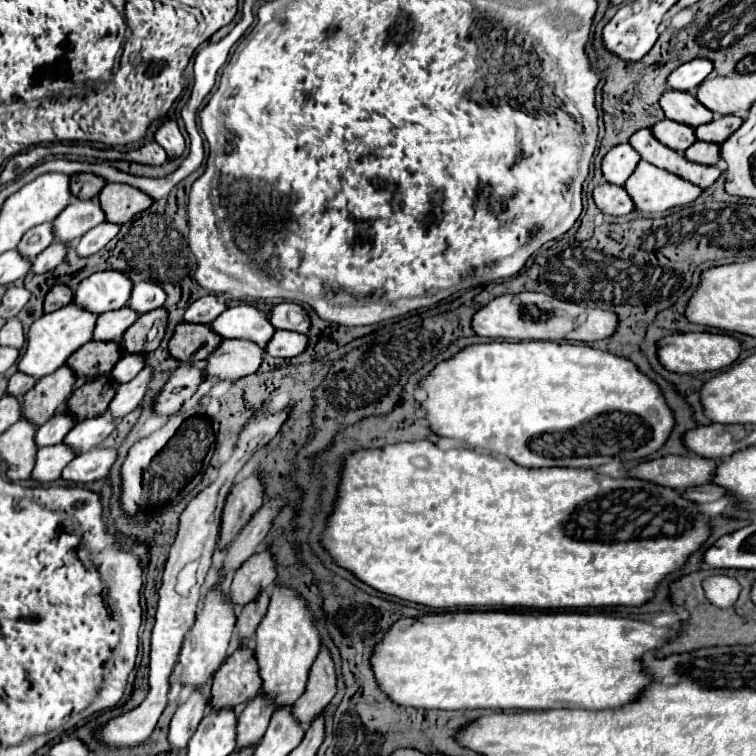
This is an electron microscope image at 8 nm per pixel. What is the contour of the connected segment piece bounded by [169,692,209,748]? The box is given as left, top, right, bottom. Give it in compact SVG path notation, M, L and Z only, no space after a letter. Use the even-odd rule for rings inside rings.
M193 692L189 700L175 712L169 724L169 744L175 748L185 748L191 736L195 734L201 718L205 716L207 710L207 700L203 692Z

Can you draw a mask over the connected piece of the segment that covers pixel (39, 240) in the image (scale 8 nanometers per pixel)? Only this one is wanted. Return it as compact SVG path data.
M39 224L31 228L27 234L23 234L21 242L17 244L17 252L25 260L33 260L37 254L41 254L51 244L51 224Z

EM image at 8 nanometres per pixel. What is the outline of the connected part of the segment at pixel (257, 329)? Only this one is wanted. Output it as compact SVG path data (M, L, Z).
M247 304L227 308L225 312L221 312L217 320L209 324L209 328L225 340L231 340L231 338L251 340L257 346L267 344L267 340L271 340L275 332L271 324L267 324L267 316Z

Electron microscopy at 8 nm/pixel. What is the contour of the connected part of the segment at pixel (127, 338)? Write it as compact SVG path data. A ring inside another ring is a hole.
M157 308L157 310L151 310L149 314L139 316L119 340L121 352L123 354L153 352L165 334L165 326L167 326L167 312L163 312L163 308Z

